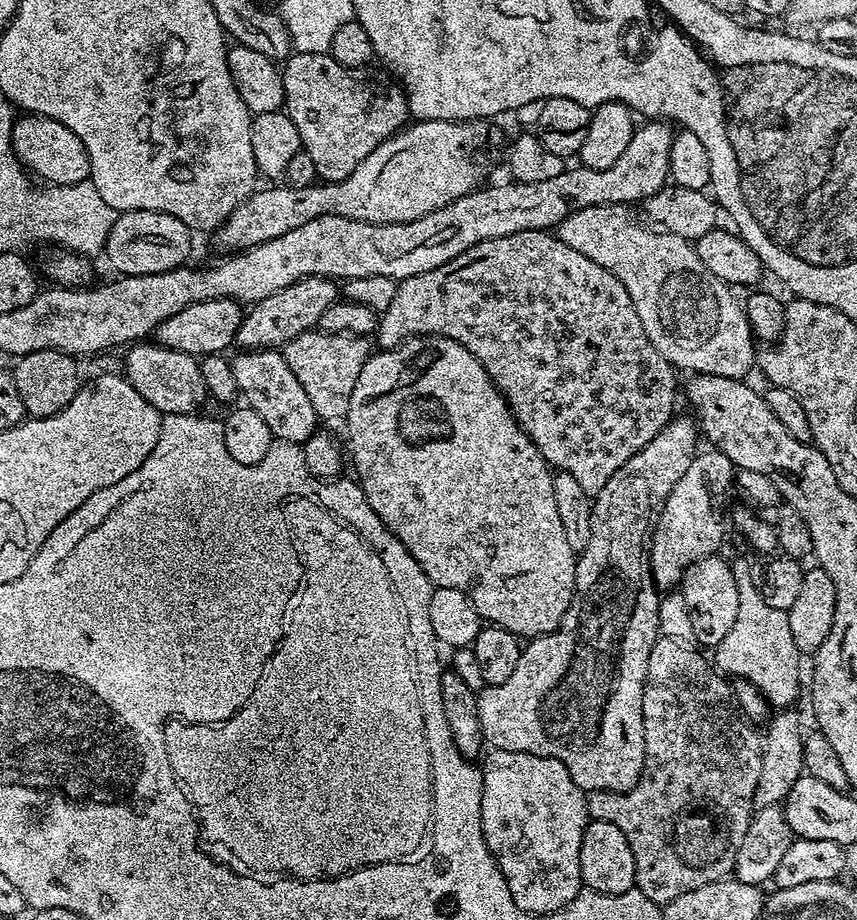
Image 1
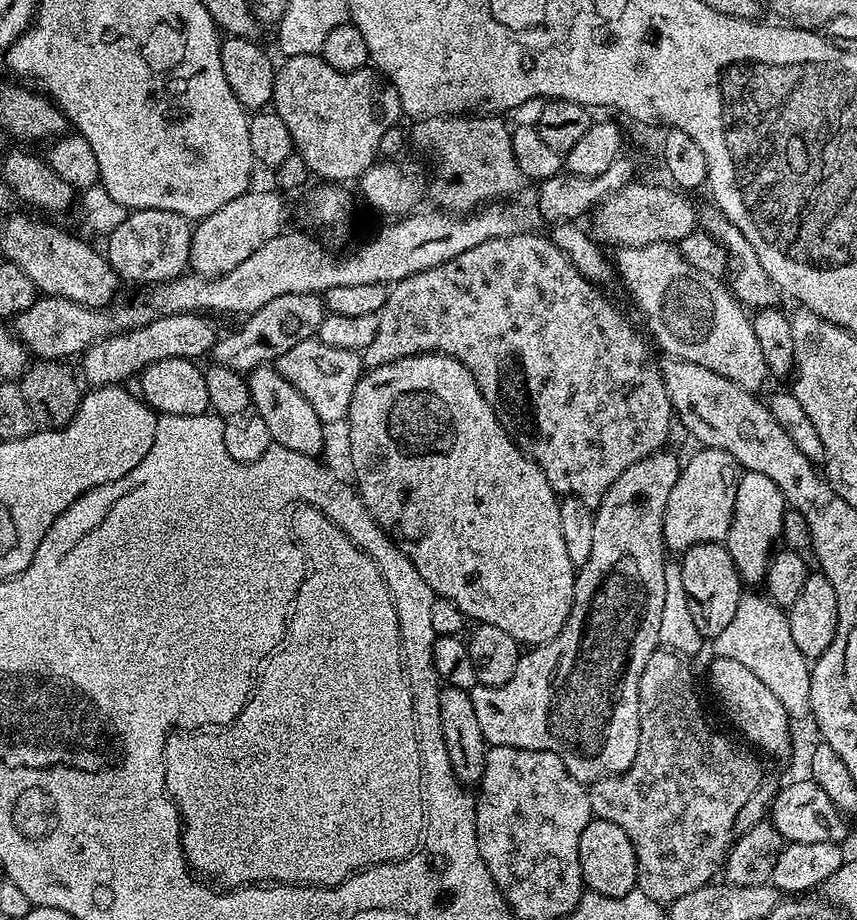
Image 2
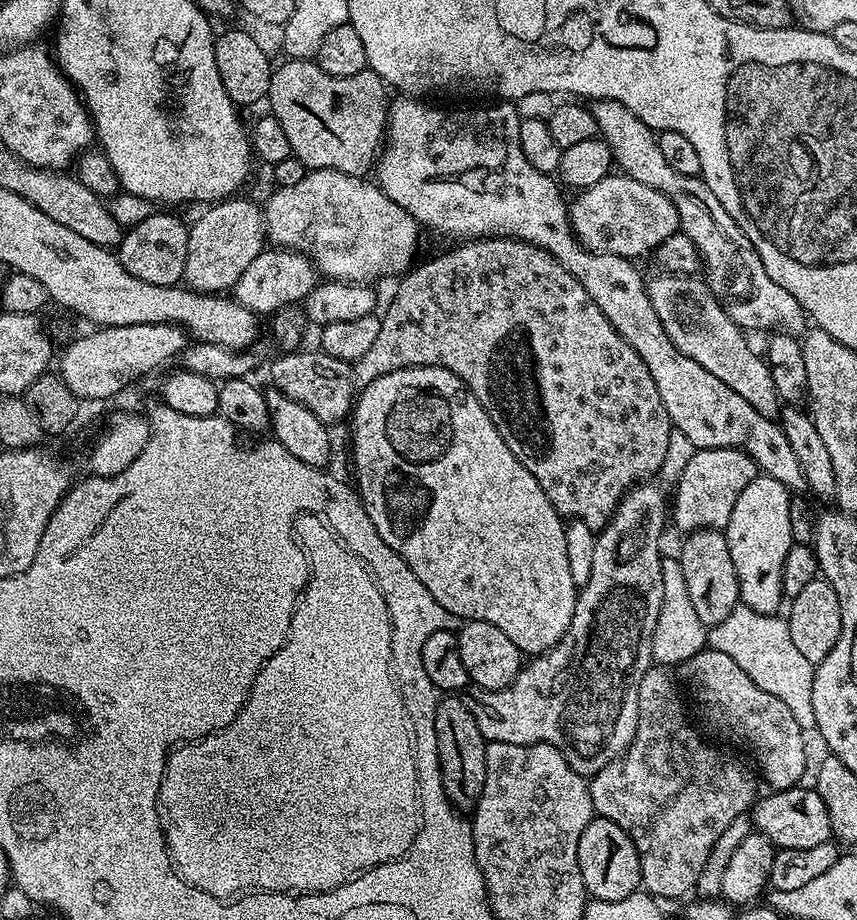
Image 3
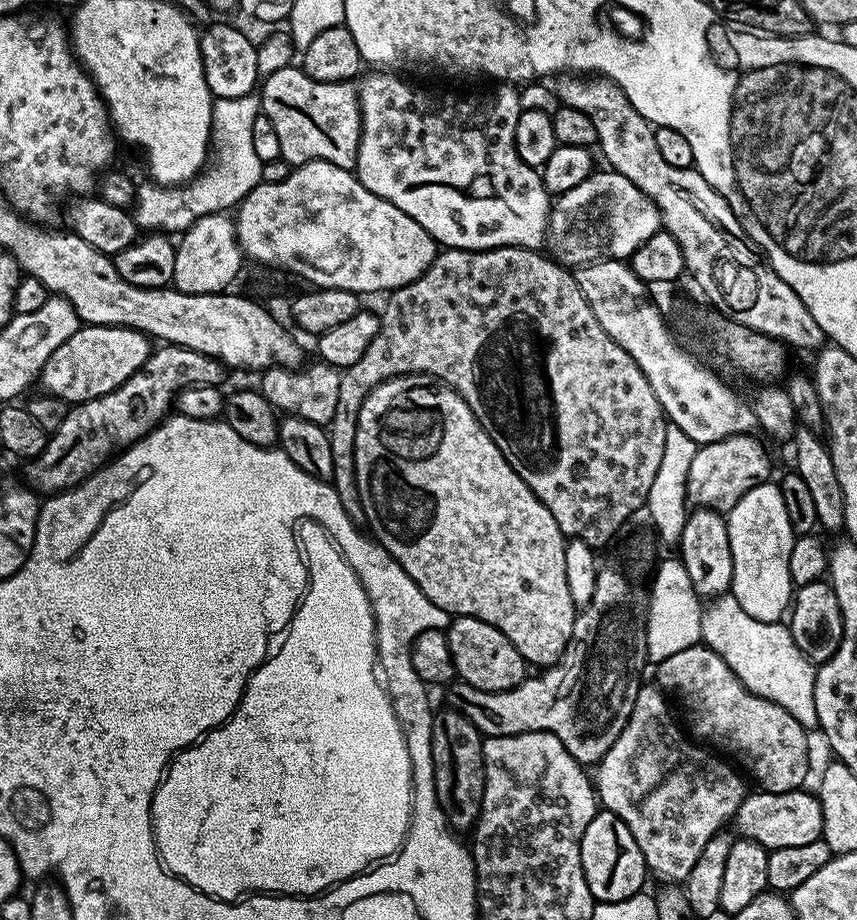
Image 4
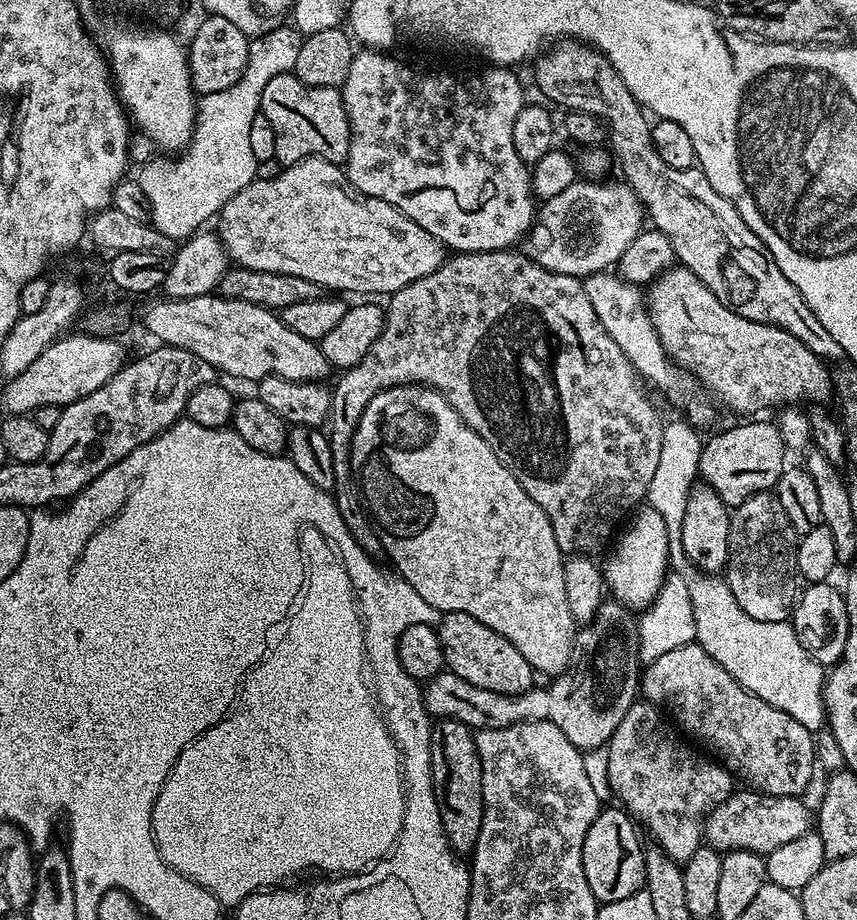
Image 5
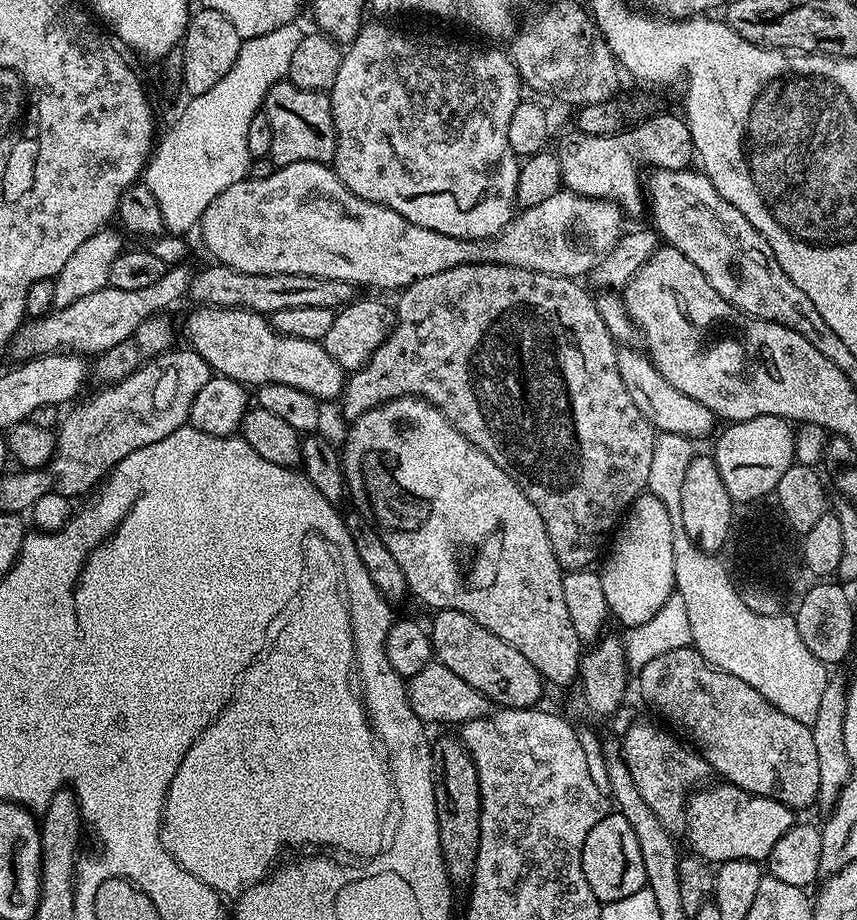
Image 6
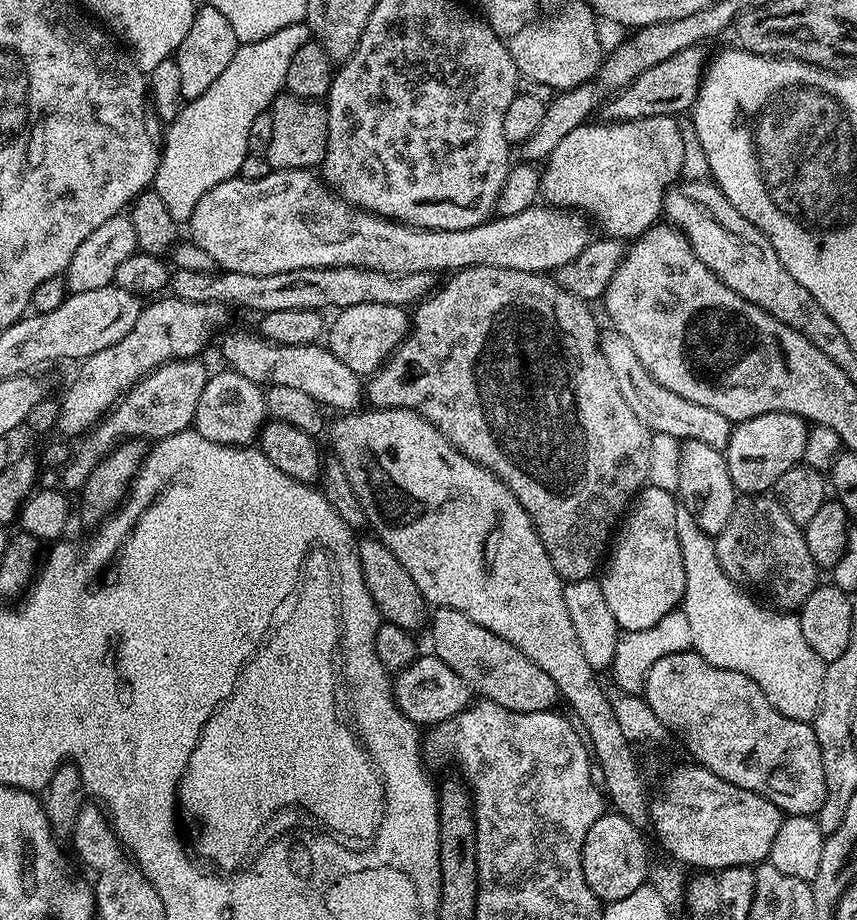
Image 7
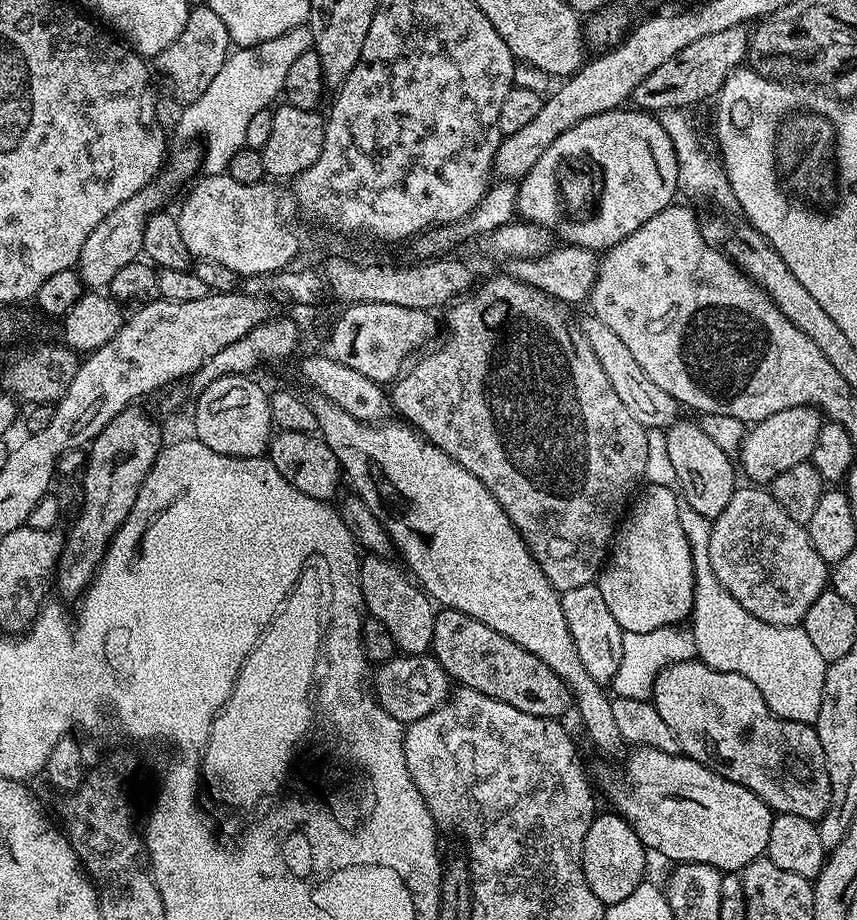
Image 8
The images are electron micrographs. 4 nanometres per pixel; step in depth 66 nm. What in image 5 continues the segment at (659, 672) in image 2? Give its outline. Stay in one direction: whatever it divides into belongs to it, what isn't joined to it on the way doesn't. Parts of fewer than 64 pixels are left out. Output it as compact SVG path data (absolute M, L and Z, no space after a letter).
M647 702L634 703L626 710L626 718L618 722L618 730L606 745L608 784L621 800L617 801L633 821L648 827L655 847L677 862L688 860L700 848L708 813L734 791L733 773L711 755L695 750L700 751L669 723L661 709Z

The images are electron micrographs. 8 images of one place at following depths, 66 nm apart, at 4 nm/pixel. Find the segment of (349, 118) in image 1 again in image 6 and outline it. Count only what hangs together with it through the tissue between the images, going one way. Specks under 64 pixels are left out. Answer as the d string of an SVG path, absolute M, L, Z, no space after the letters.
M285 78L270 86L262 110L270 118L270 130L274 134L271 160L276 166L294 162L331 165L335 161L336 126L329 93L302 90Z

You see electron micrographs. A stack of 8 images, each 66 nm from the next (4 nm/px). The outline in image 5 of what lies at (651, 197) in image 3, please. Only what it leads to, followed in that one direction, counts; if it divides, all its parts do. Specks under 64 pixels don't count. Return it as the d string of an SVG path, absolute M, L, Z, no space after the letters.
M577 178L577 180L570 186L566 186L566 190L562 190L562 194L558 194L555 198L543 201L539 205L538 215L533 223L528 235L524 237L522 241L522 251L525 256L529 256L540 268L545 268L551 272L557 272L558 274L566 274L567 276L592 276L595 272L603 272L611 269L613 266L619 265L622 254L626 250L626 246L630 246L630 242L634 242L634 238L646 224L646 213L644 206L640 200L634 194L634 190L630 185L623 182L617 182L617 184L604 184L608 182L601 182L596 178Z

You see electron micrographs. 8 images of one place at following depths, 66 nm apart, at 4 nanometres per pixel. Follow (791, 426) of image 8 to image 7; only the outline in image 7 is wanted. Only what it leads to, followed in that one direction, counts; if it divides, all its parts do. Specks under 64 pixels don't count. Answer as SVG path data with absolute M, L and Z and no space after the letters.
M785 412L758 414L758 418L739 421L724 452L737 493L764 494L775 489L778 478L803 461L809 427L809 421Z

